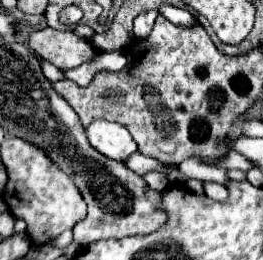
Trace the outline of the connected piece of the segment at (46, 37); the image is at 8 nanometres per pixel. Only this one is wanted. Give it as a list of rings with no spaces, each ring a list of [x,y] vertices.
[[[51,27],[33,31],[29,37],[29,47],[41,59],[51,61],[59,69],[79,67],[83,61],[95,55],[95,47],[89,41],[79,39],[71,31],[57,31]]]

